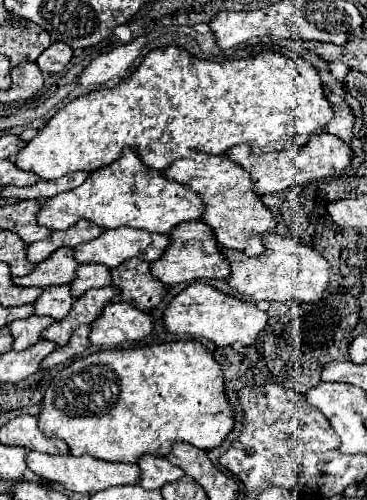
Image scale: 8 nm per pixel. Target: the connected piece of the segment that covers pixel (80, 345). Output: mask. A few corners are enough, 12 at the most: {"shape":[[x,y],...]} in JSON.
{"shape":[[89,324],[79,326],[65,346],[43,358],[41,368],[67,362],[91,346]]}

